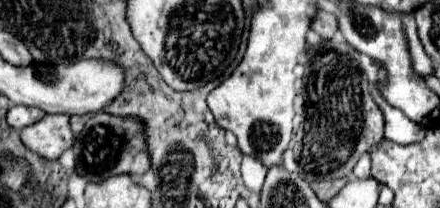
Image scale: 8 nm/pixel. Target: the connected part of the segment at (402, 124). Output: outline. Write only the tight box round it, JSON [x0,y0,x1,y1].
[372,83,424,143]

